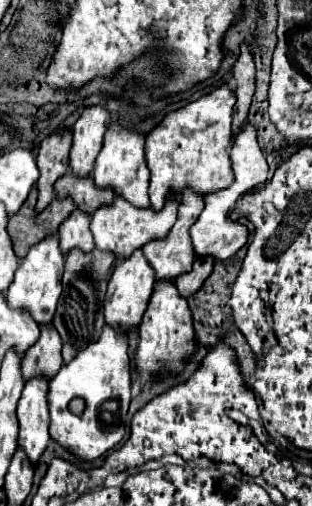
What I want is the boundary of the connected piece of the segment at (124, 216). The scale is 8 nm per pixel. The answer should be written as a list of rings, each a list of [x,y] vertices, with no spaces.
[[[174,195],[166,197],[166,203],[160,211],[154,211],[152,207],[136,207],[124,197],[114,197],[110,205],[98,207],[98,211],[92,215],[90,229],[94,233],[94,243],[102,251],[112,251],[116,257],[128,257],[134,249],[140,249],[146,245],[150,239],[166,237],[166,233],[172,229],[176,223],[178,215],[178,199]]]

